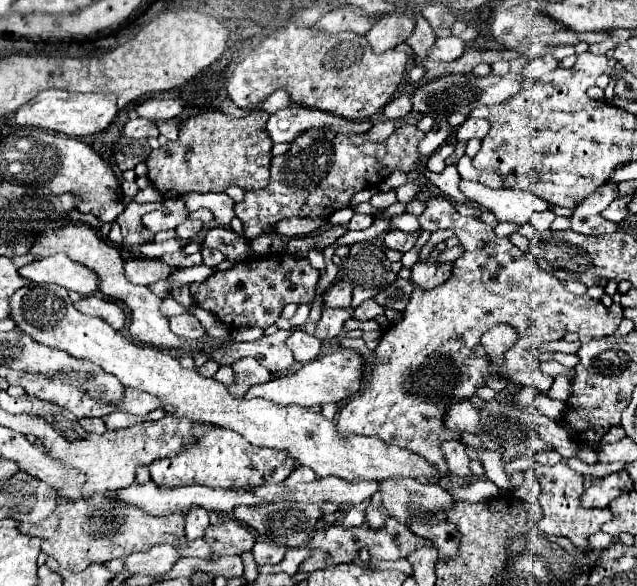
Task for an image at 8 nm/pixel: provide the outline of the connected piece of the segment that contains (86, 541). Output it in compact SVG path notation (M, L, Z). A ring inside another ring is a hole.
M95 494L85 500L61 500L53 514L45 518L41 524L33 522L17 522L17 528L27 536L39 536L43 540L41 550L53 556L63 568L69 570L85 570L91 562L109 562L113 558L125 558L133 552L149 550L155 544L175 544L185 532L185 516L169 514L169 516L149 516L141 510L121 504L115 498L103 498Z

